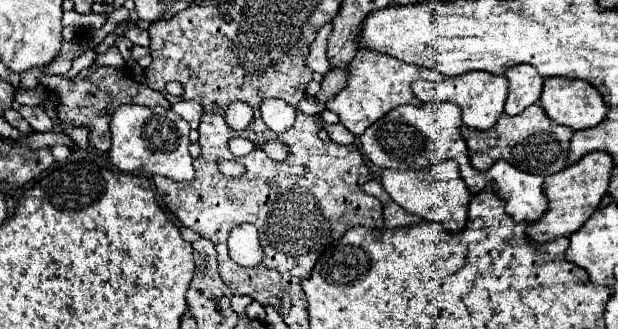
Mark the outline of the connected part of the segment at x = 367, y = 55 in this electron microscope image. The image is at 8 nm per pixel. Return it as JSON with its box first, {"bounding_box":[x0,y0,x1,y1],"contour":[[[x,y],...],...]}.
{"bounding_box":[326,50,442,136],"contour":[[[358,50],[356,56],[354,56],[354,60],[348,66],[348,72],[350,74],[348,74],[346,86],[334,96],[334,100],[326,102],[326,108],[330,112],[338,114],[340,122],[354,136],[360,136],[370,124],[374,124],[376,120],[380,120],[380,116],[388,114],[396,106],[402,106],[402,104],[420,106],[420,100],[410,90],[410,84],[414,80],[418,80],[418,78],[440,80],[442,78],[442,74],[438,70],[406,64],[406,62],[402,62],[398,58],[380,54],[380,52],[372,52],[372,50]]]}

